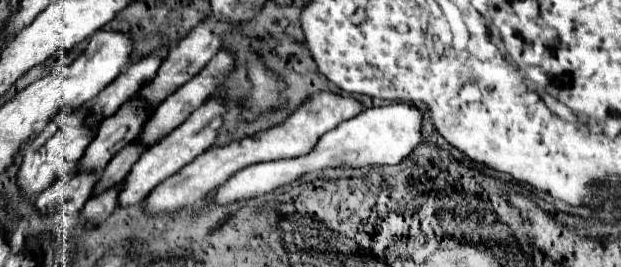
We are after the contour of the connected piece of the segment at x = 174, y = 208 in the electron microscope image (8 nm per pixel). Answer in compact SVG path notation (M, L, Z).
M314 92L284 122L274 124L272 128L256 132L252 136L246 136L238 142L230 142L226 146L214 146L208 152L200 154L194 162L184 166L178 174L166 178L146 198L146 212L148 214L160 214L160 212L178 214L182 208L194 206L204 194L208 194L212 188L218 188L232 174L236 174L238 170L242 170L250 164L258 164L258 162L266 162L266 160L306 156L314 150L314 146L318 144L318 140L326 132L334 130L340 122L354 118L362 110L364 110L362 102L358 102L352 96L332 94L332 92Z

